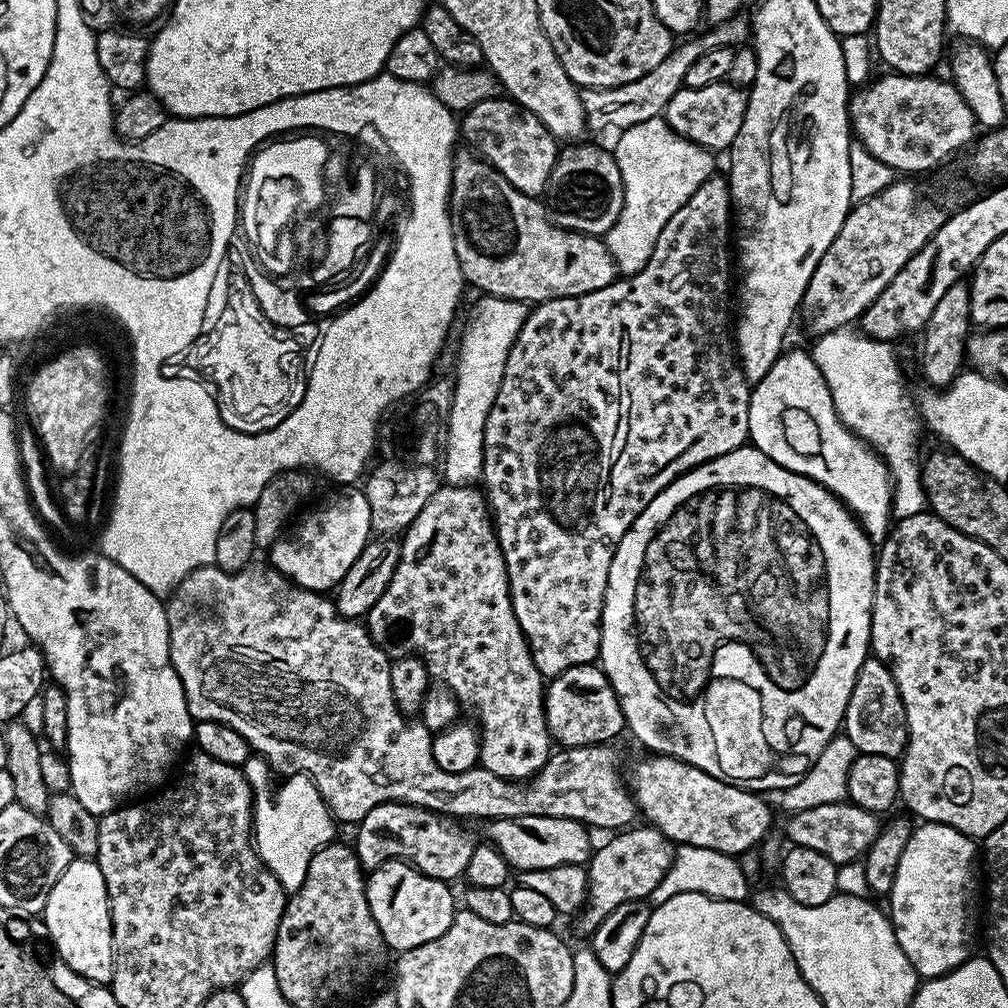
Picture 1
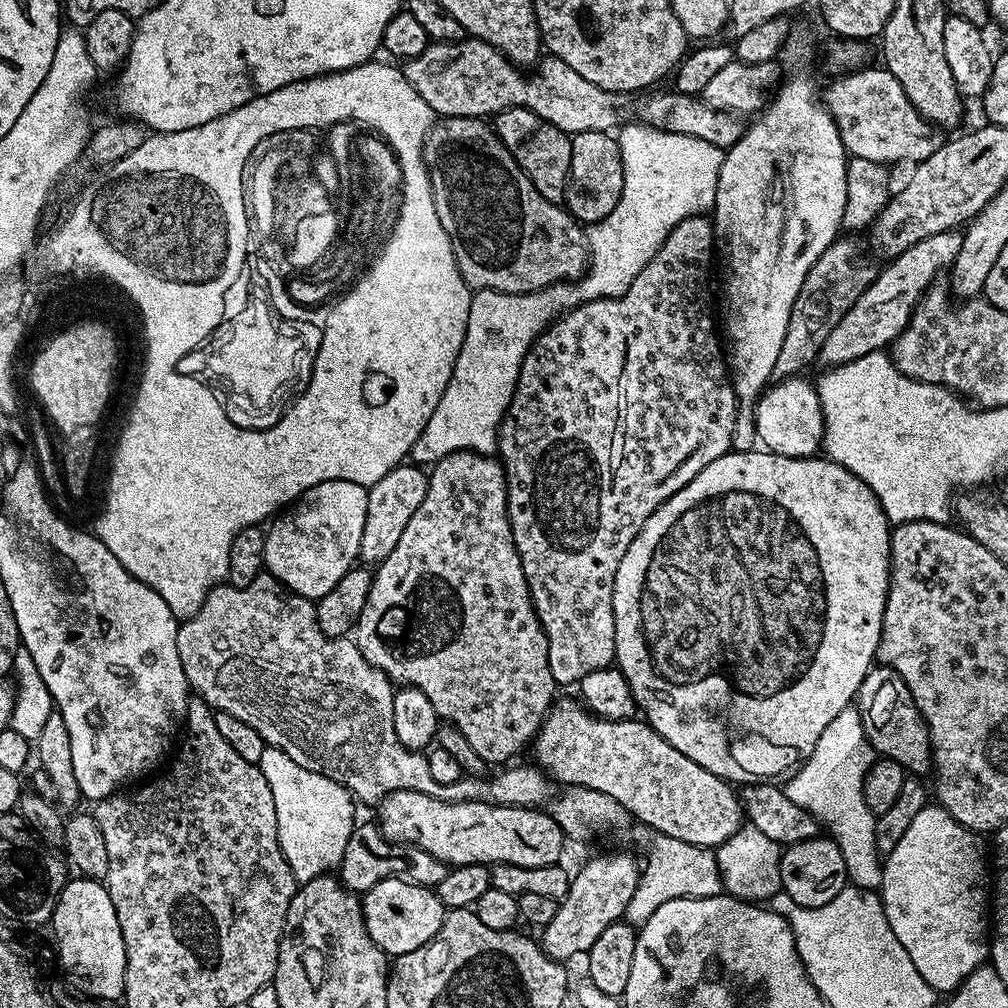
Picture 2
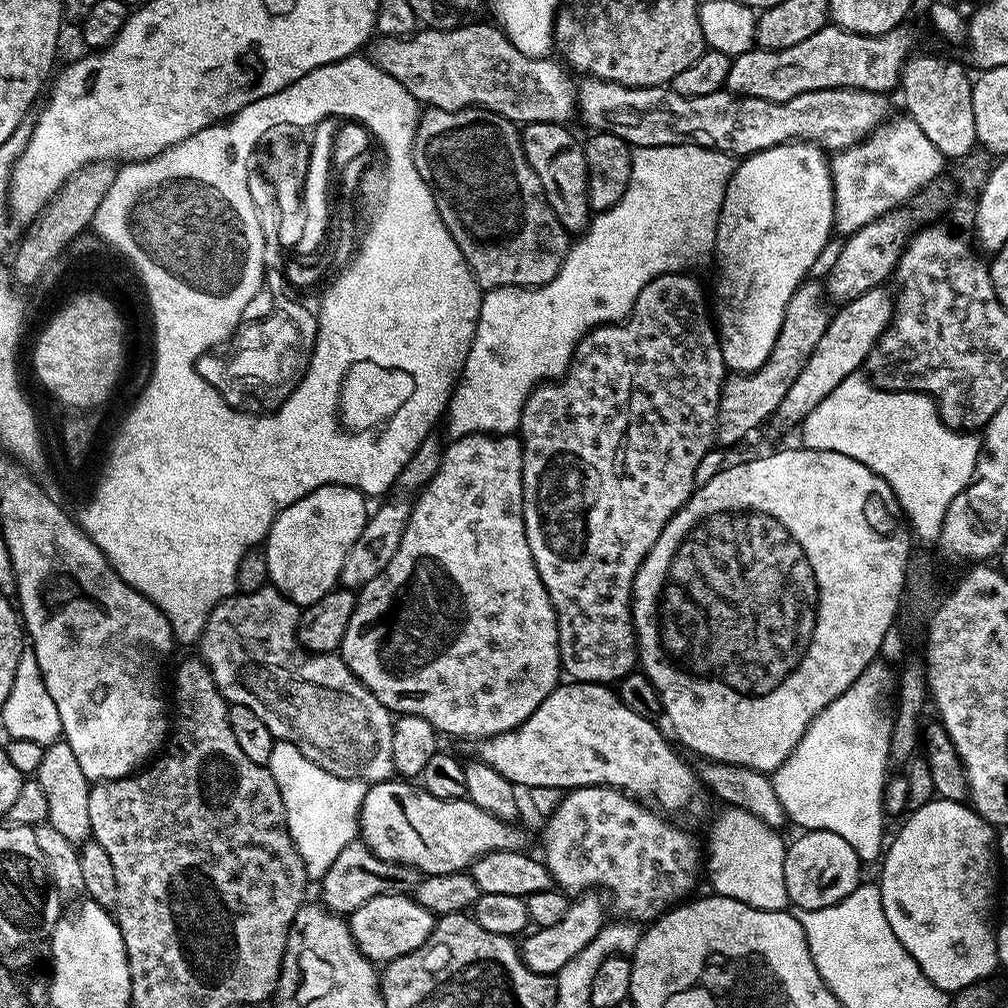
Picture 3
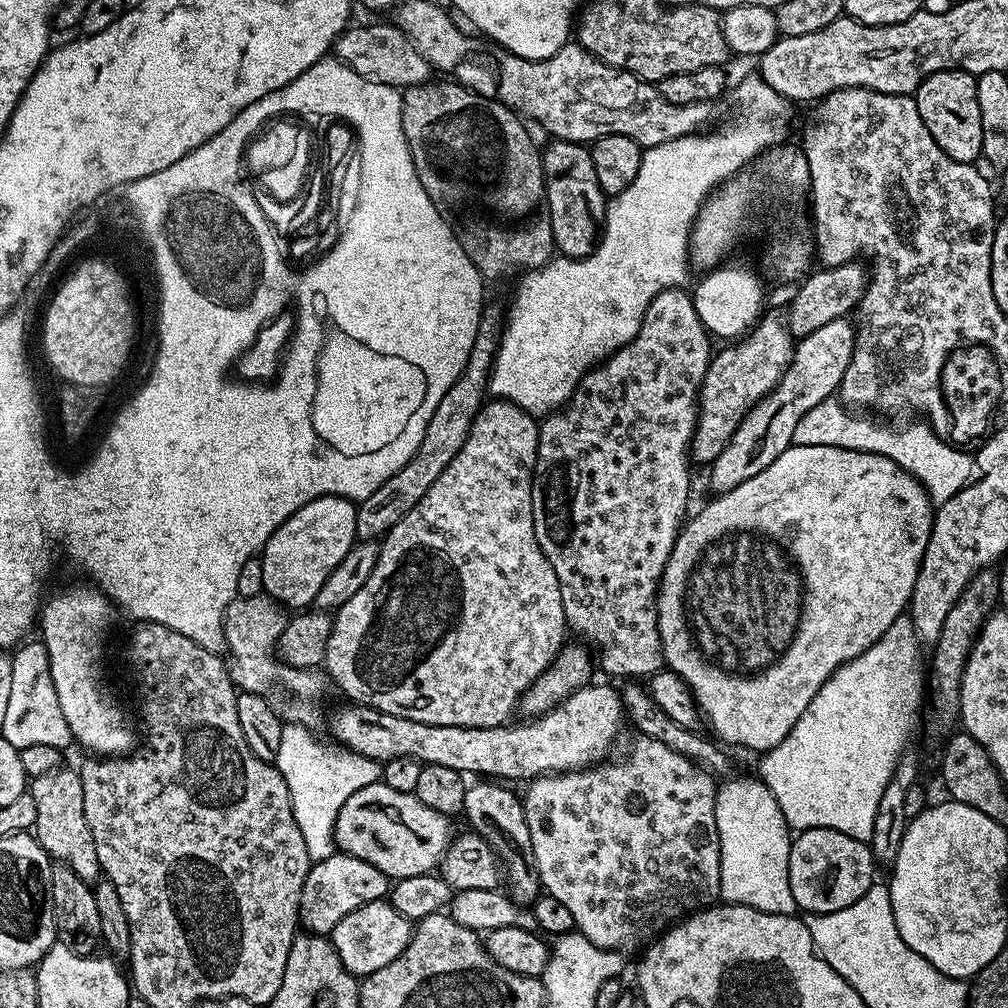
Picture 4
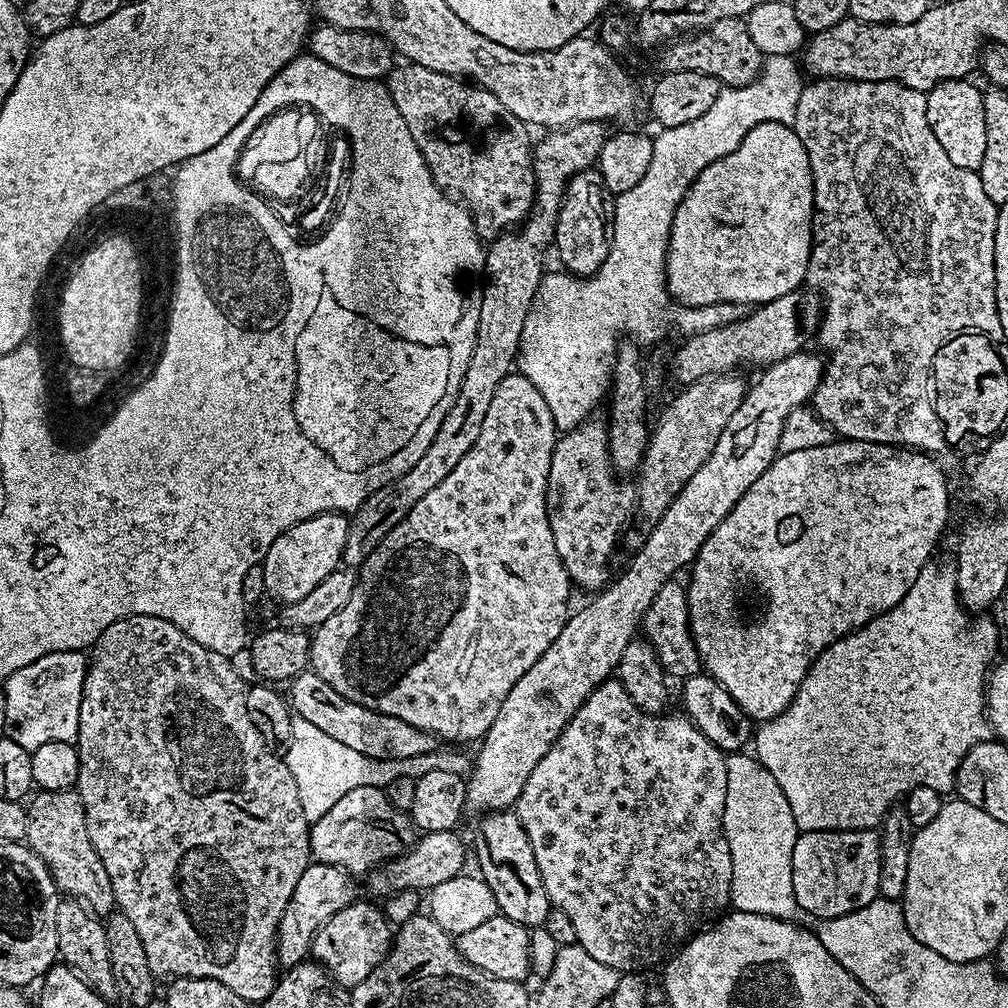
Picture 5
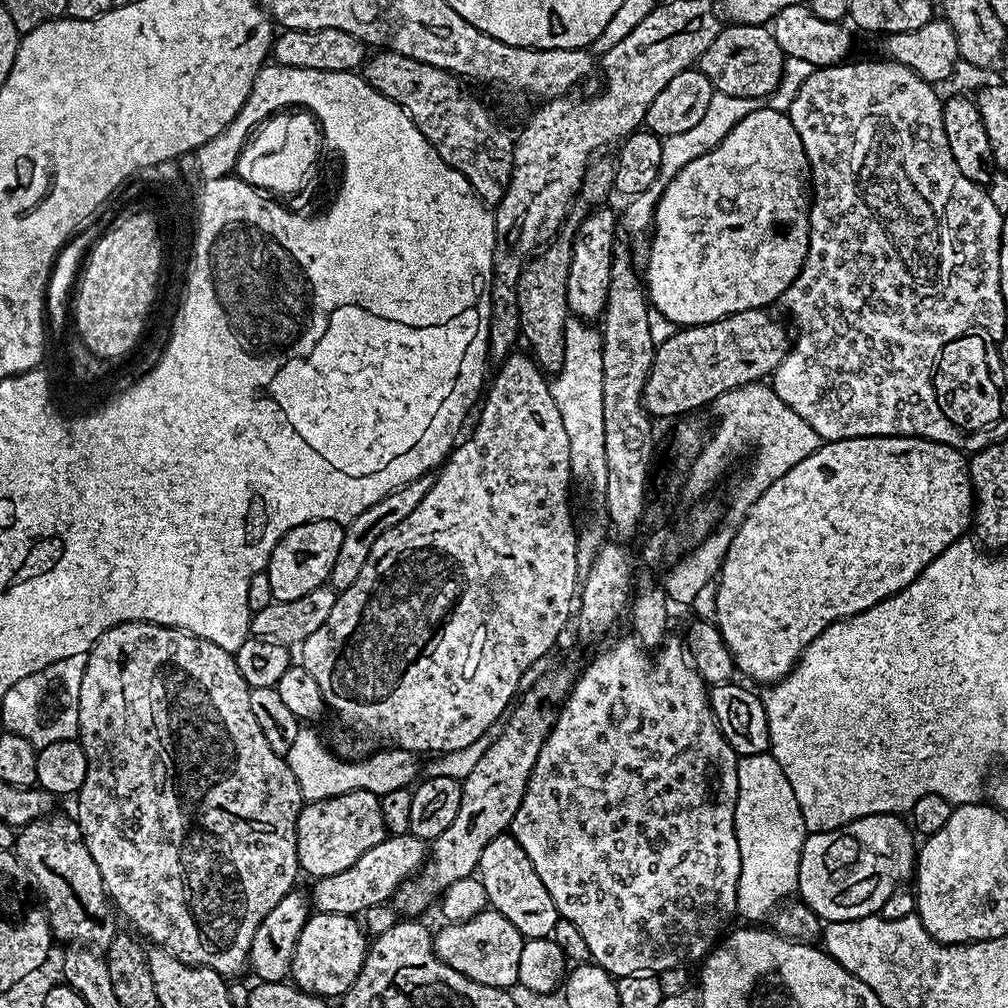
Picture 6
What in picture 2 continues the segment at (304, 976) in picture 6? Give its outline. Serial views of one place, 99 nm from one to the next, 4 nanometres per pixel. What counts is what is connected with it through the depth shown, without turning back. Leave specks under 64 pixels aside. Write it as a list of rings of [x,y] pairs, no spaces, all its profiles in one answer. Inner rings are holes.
[[[396,876],[378,882],[370,891],[363,893],[362,903],[364,925],[370,938],[392,958],[410,954],[410,950],[418,950],[418,946],[426,946],[426,942],[438,934],[446,915],[444,904],[433,889],[402,882]]]

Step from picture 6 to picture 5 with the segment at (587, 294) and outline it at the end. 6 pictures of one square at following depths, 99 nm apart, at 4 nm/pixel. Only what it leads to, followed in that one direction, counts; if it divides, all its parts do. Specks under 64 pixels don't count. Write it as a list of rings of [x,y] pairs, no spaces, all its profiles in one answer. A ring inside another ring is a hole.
[[[596,170],[578,172],[564,191],[564,201],[556,223],[554,252],[560,255],[563,271],[578,277],[595,276],[606,262],[614,238],[614,210],[616,201],[608,187],[601,182]]]

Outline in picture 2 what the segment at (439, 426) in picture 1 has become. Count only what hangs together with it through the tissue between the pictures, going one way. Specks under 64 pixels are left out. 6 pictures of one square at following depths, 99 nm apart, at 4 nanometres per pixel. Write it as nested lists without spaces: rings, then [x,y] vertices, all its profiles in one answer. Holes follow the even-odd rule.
[[[405,462],[386,478],[378,478],[378,482],[368,489],[366,502],[366,527],[362,529],[362,546],[360,547],[359,563],[364,566],[378,566],[386,558],[390,558],[390,550],[398,546],[402,533],[410,518],[414,518],[414,510],[422,506],[422,498],[426,498],[429,473],[415,468],[411,462]]]

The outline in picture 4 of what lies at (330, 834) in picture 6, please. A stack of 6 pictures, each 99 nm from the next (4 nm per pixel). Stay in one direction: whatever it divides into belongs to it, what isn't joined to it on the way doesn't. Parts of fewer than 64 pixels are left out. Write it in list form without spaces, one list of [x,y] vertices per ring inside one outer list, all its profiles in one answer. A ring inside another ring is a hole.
[[[377,782],[362,786],[346,798],[346,806],[338,810],[334,834],[339,851],[362,858],[362,862],[370,862],[370,866],[378,866],[382,874],[397,881],[432,872],[439,865],[454,839],[452,824],[449,817],[430,810],[415,792],[393,790]]]

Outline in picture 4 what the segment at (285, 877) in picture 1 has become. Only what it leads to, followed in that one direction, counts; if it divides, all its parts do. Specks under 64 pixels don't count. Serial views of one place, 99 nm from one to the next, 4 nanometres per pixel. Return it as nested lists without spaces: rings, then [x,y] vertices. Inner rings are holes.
[[[285,723],[282,746],[278,746],[274,763],[282,778],[286,778],[294,822],[298,822],[298,830],[302,830],[309,861],[315,862],[330,858],[337,851],[334,826],[338,822],[338,810],[346,806],[346,798],[350,798],[350,794],[381,779],[382,764],[356,752],[340,750],[336,753],[334,749],[319,744],[312,736],[315,736],[313,729],[305,728],[303,724]]]

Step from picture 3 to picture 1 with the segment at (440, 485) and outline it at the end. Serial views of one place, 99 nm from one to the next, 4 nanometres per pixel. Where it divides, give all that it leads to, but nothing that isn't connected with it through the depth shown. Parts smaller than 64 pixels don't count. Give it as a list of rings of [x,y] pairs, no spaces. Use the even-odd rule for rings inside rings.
[[[448,484],[437,488],[436,493],[430,498],[430,502],[426,502],[426,506],[422,506],[422,514],[418,514],[418,518],[414,518],[414,522],[408,527],[407,532],[403,533],[399,546],[400,561],[390,578],[390,586],[386,586],[386,594],[382,594],[382,598],[378,598],[378,602],[374,602],[374,606],[369,610],[366,617],[366,627],[373,642],[379,648],[383,648],[392,658],[413,654],[421,657],[427,664],[429,673],[439,683],[445,684],[467,711],[469,708],[476,715],[477,721],[475,720],[475,723],[478,725],[480,734],[479,767],[490,770],[490,774],[498,774],[498,778],[521,782],[531,780],[538,770],[542,770],[542,766],[548,761],[548,757],[554,748],[554,741],[548,732],[548,723],[544,713],[546,678],[540,673],[538,666],[534,664],[534,658],[530,654],[530,646],[522,634],[522,626],[518,626],[518,618],[514,616],[506,562],[500,544],[496,540],[496,530],[492,523],[485,493],[479,487],[458,484]]]

